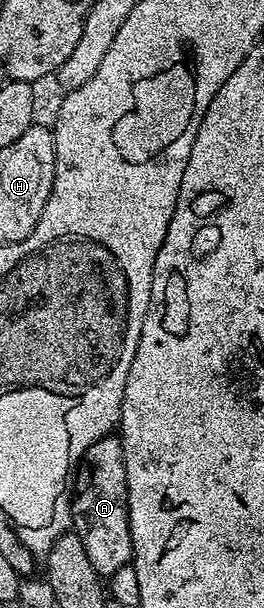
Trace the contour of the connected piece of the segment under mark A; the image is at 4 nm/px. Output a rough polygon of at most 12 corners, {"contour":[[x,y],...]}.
{"contour":[[110,434],[81,455],[71,528],[101,578],[133,559],[127,470]]}

